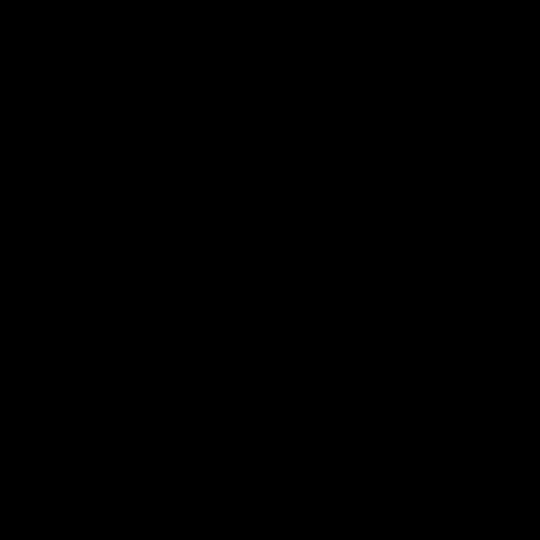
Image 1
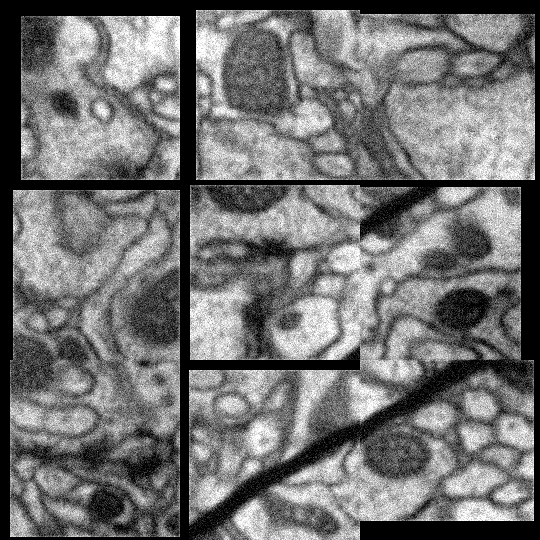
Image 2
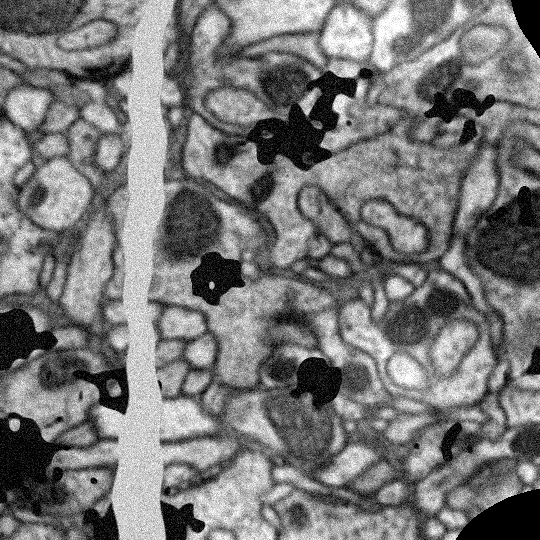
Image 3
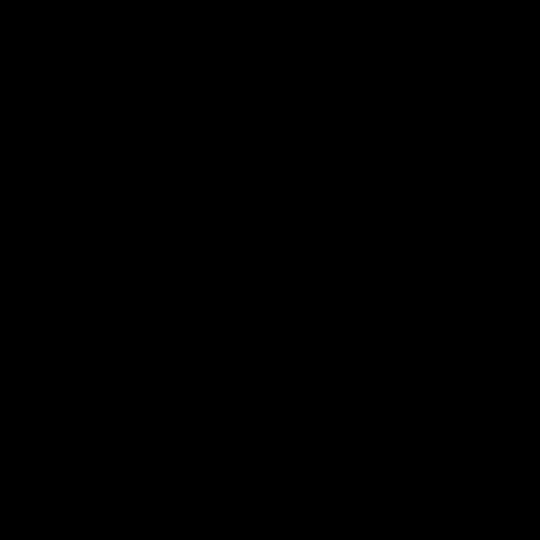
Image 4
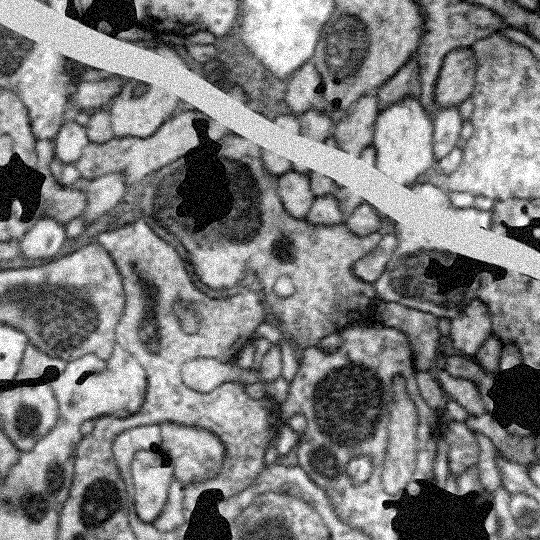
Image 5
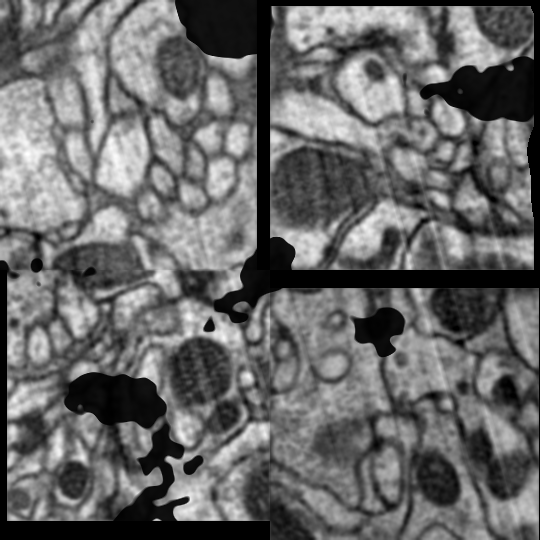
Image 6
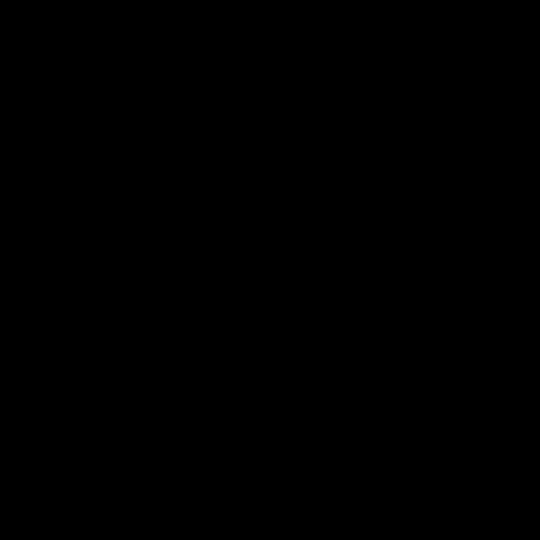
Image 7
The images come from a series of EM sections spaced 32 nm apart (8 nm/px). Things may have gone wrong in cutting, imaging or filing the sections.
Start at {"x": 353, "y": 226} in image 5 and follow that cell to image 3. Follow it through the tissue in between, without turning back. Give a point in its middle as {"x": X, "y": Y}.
{"x": 212, "y": 400}

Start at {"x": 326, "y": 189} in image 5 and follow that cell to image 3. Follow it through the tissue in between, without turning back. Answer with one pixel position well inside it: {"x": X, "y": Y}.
{"x": 168, "y": 351}

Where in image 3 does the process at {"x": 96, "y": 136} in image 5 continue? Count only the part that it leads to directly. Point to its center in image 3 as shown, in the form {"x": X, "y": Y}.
{"x": 53, "y": 145}

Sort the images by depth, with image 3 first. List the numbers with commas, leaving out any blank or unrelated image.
3, 6, 2, 5

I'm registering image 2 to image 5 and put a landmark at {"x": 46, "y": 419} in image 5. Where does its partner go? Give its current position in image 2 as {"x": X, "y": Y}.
{"x": 385, "y": 244}

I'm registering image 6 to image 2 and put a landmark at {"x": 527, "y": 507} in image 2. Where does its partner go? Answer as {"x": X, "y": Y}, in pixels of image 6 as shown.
{"x": 153, "y": 200}

